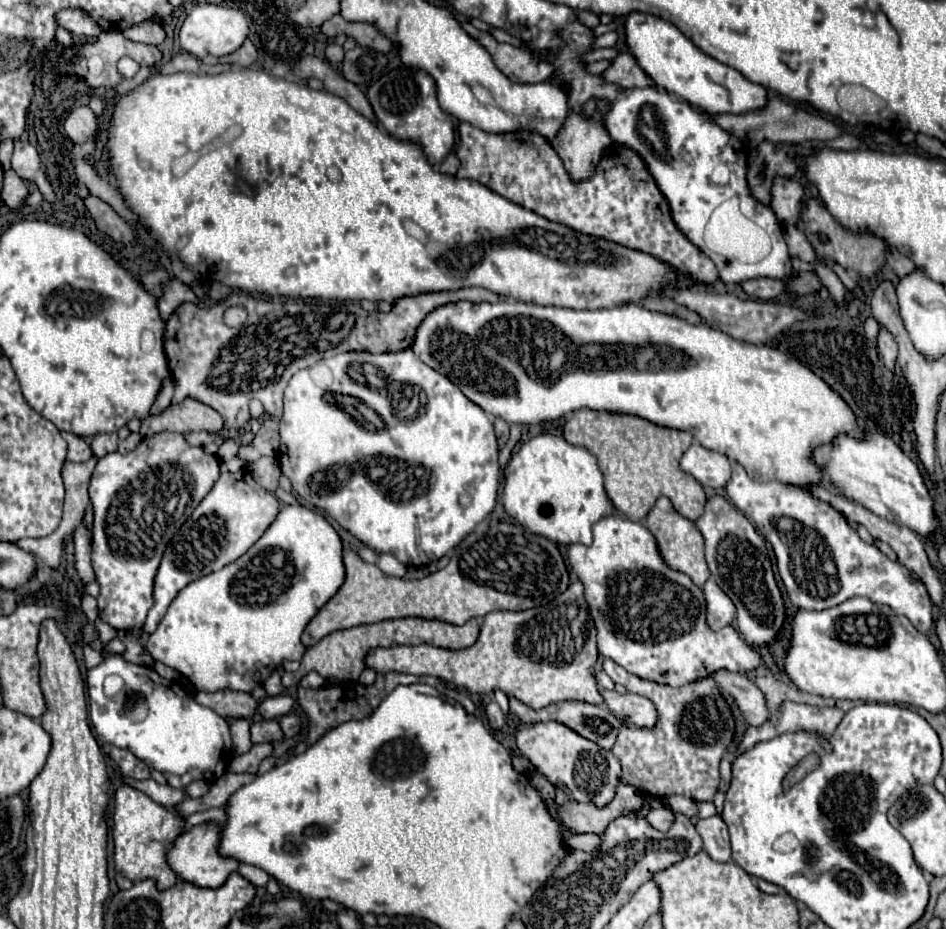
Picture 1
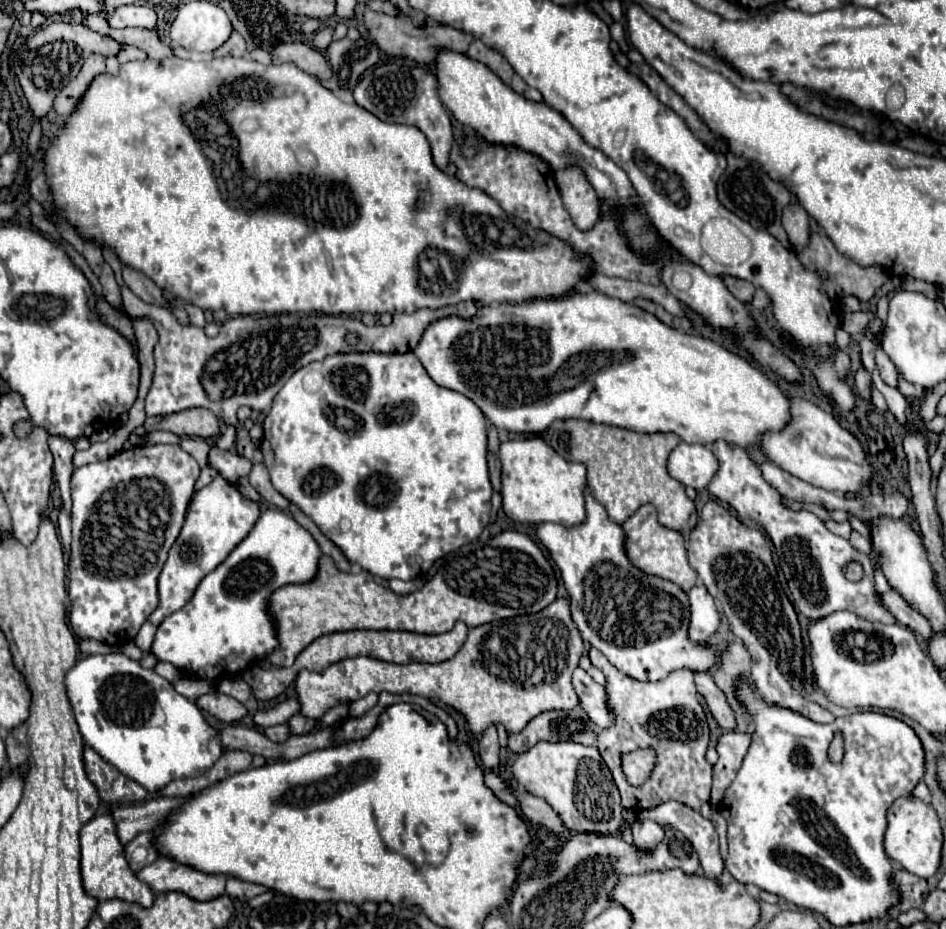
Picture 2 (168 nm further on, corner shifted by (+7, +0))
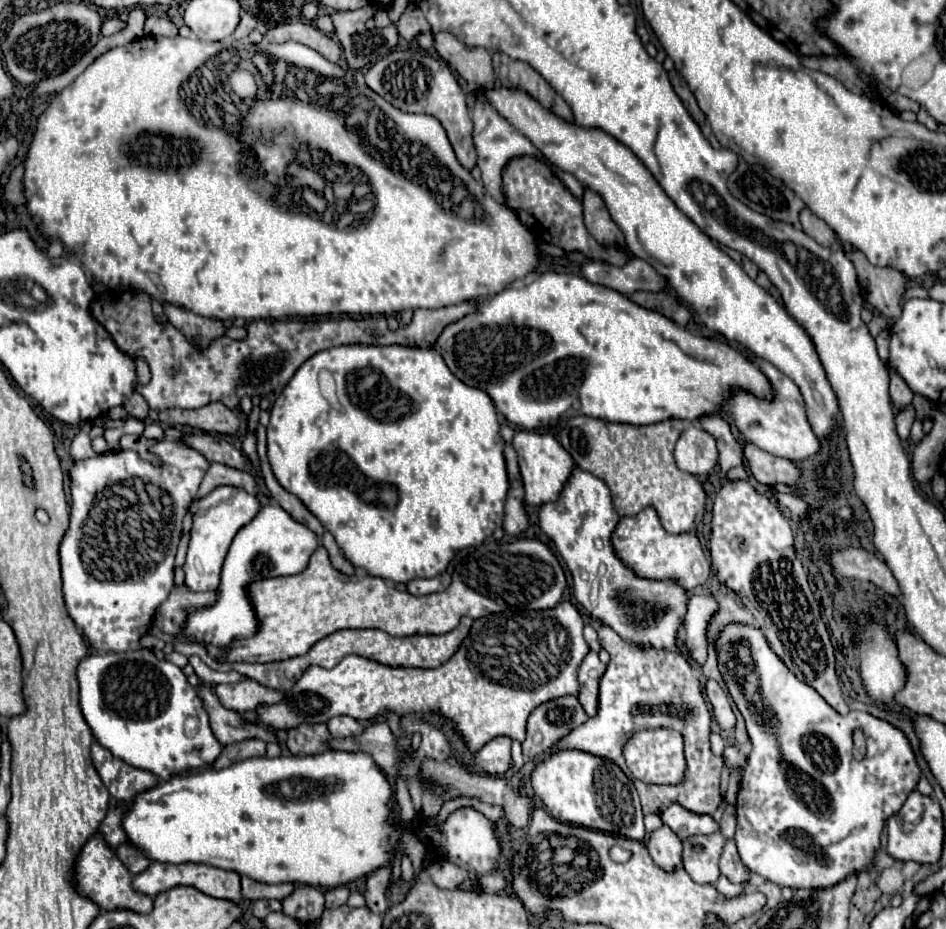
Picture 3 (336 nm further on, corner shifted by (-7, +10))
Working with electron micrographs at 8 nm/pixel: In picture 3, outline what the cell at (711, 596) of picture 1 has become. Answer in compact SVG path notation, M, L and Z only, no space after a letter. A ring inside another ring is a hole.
M694 593L688 601L682 637L688 655L696 665L704 665L706 661L706 625L716 609L718 605L710 593Z

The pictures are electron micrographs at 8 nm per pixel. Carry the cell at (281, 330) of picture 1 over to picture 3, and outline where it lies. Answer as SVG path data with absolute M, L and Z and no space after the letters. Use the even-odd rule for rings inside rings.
M112 289L100 291L94 295L90 303L90 315L110 333L116 347L132 359L142 357L150 367L150 383L134 387L140 393L150 409L164 411L172 407L180 409L200 409L212 401L220 401L226 407L234 409L244 395L268 395L284 389L284 385L292 379L296 369L310 359L314 353L352 345L352 343L378 343L378 345L408 345L408 347L434 347L438 335L444 331L448 323L462 319L474 311L472 303L458 303L442 309L416 309L412 323L404 329L390 331L386 327L384 317L368 317L368 319L284 319L284 321L252 321L248 325L248 337L244 341L232 341L228 337L220 337L212 341L206 351L198 351L188 339L172 325L158 323L152 313L150 299L144 293ZM374 327L378 337L366 335L364 329Z

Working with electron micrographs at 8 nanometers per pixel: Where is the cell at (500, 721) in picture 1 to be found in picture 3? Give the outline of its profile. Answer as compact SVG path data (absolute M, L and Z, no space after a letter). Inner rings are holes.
M496 737L488 741L478 753L476 753L476 769L492 775L502 777L510 769L510 739L508 737Z

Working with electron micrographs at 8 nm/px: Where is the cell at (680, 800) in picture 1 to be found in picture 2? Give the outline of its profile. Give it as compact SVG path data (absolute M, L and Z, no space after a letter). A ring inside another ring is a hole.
M666 801L654 809L640 811L638 817L652 819L656 823L672 825L674 829L682 831L684 837L692 843L700 857L700 865L708 877L720 877L724 871L724 861L718 849L718 833L710 819L702 817L698 811L682 805L678 801Z

